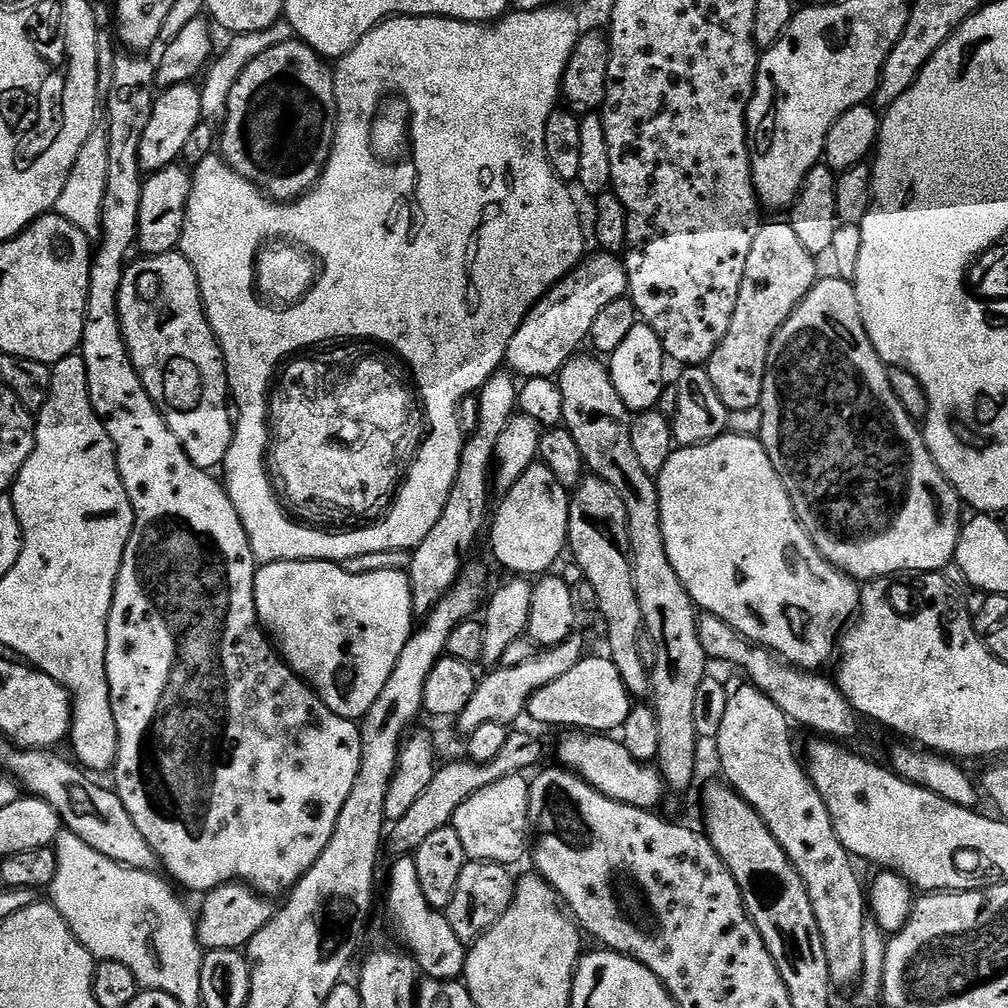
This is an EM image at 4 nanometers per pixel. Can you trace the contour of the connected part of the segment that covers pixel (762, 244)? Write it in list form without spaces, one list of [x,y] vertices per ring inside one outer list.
[[[761,223],[750,258],[746,258],[746,274],[742,278],[730,330],[726,330],[726,338],[722,338],[718,350],[714,350],[706,365],[710,382],[714,382],[714,390],[718,390],[718,398],[722,398],[729,412],[760,407],[768,373],[768,351],[772,349],[772,341],[780,327],[815,286],[818,279],[816,264],[817,257],[802,246],[791,223]]]

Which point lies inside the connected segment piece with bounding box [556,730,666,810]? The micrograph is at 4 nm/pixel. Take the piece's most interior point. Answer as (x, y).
(604, 763)

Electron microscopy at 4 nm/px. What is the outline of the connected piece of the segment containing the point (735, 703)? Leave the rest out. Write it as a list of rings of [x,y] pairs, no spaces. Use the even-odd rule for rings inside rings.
[[[740,682],[728,694],[726,714],[722,721],[722,730],[718,730],[714,741],[716,752],[720,755],[720,768],[724,771],[723,779],[766,822],[770,834],[778,838],[778,846],[786,850],[786,858],[798,870],[806,890],[810,894],[810,906],[814,906],[814,918],[818,918],[818,930],[822,934],[822,946],[826,946],[826,966],[830,966],[830,978],[833,985],[855,985],[864,972],[864,955],[862,954],[862,926],[866,919],[866,888],[860,885],[856,877],[853,857],[842,846],[838,834],[834,830],[834,822],[830,818],[830,810],[826,810],[826,802],[822,802],[822,794],[814,786],[805,765],[796,757],[792,749],[792,730],[786,714],[782,712],[753,684]]]

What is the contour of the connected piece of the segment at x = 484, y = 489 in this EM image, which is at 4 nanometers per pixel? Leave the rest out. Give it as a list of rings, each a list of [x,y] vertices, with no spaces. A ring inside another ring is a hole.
[[[501,370],[495,372],[489,380],[480,387],[476,404],[476,429],[470,432],[465,439],[464,449],[458,462],[458,474],[454,478],[454,486],[450,490],[450,498],[446,498],[446,506],[442,506],[442,518],[422,538],[422,542],[414,549],[411,549],[412,561],[406,569],[408,581],[412,587],[412,611],[417,617],[427,617],[428,613],[435,608],[439,602],[456,584],[457,578],[463,572],[465,564],[469,563],[472,547],[476,544],[476,539],[480,536],[480,531],[485,531],[490,520],[490,504],[488,508],[488,494],[490,495],[490,481],[493,479],[495,446],[498,438],[502,435],[502,430],[506,429],[506,424],[510,422],[512,416],[518,412],[517,405],[518,380],[511,371]]]

